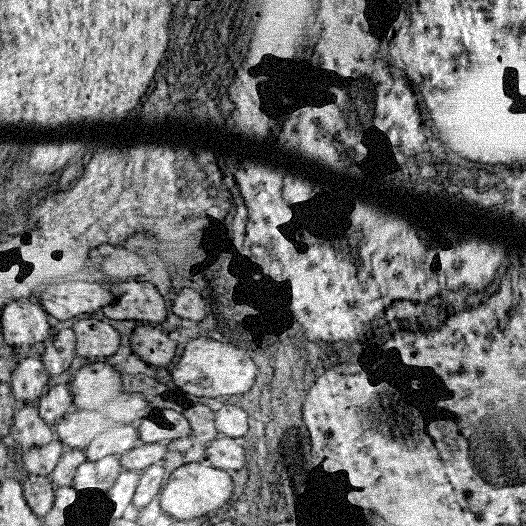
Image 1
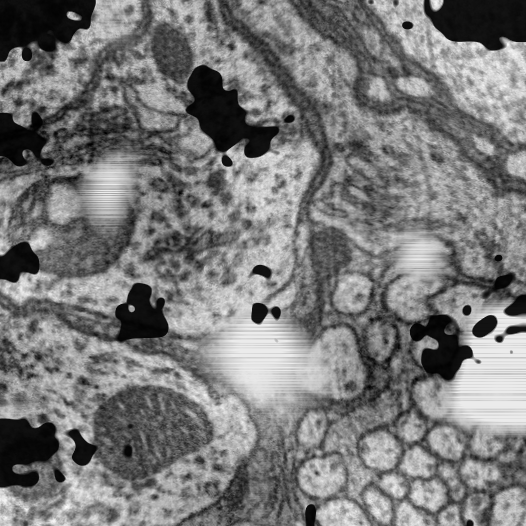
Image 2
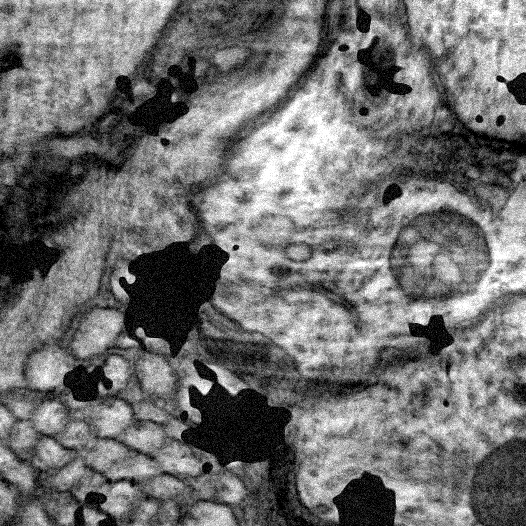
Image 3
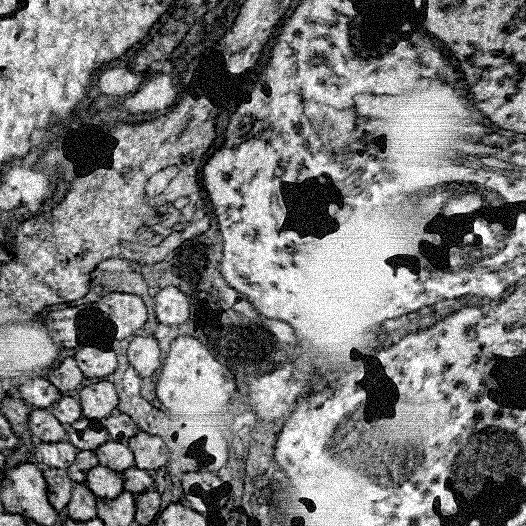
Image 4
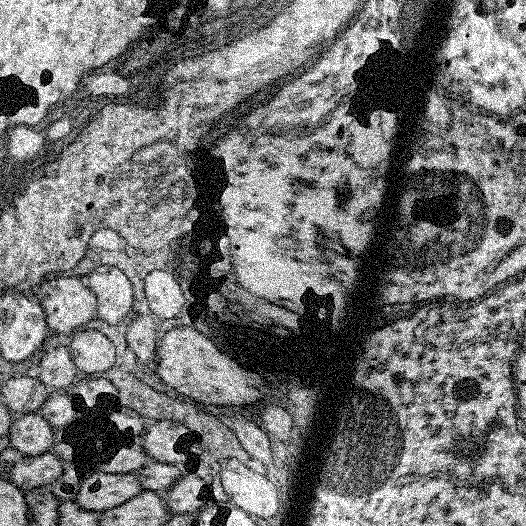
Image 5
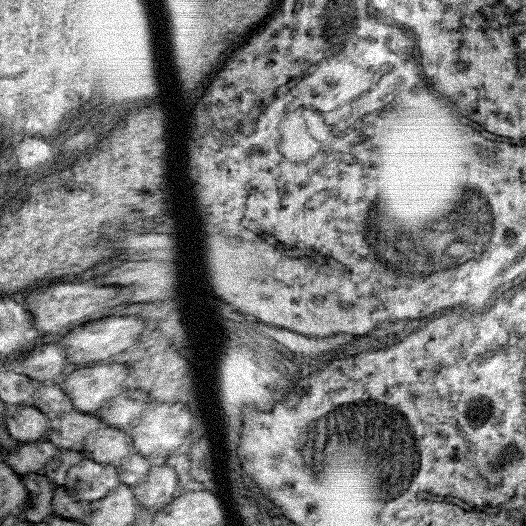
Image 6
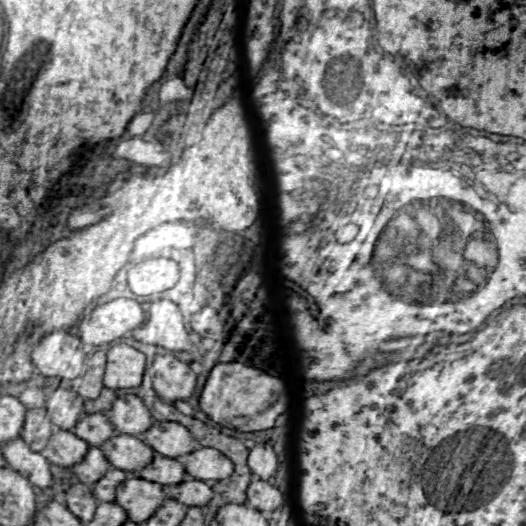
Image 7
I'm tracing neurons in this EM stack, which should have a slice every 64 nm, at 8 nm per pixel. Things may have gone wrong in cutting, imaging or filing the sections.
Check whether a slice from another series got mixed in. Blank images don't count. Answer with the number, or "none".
none

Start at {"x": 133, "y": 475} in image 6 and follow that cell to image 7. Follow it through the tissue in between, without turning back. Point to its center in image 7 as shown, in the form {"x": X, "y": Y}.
{"x": 194, "y": 493}

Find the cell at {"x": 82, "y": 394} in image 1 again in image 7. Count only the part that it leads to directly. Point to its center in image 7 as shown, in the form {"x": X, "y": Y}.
{"x": 131, "y": 418}

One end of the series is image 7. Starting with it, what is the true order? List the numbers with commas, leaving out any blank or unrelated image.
7, 3, 1, 4, 2, 5, 6

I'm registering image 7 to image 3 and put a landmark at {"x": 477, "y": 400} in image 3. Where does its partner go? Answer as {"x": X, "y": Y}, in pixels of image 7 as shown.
{"x": 449, "y": 394}

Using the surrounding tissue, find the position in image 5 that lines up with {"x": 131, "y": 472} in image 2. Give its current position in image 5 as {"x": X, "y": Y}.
{"x": 373, "y": 484}

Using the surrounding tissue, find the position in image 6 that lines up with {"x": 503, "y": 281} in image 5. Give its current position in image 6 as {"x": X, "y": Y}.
{"x": 509, "y": 290}

